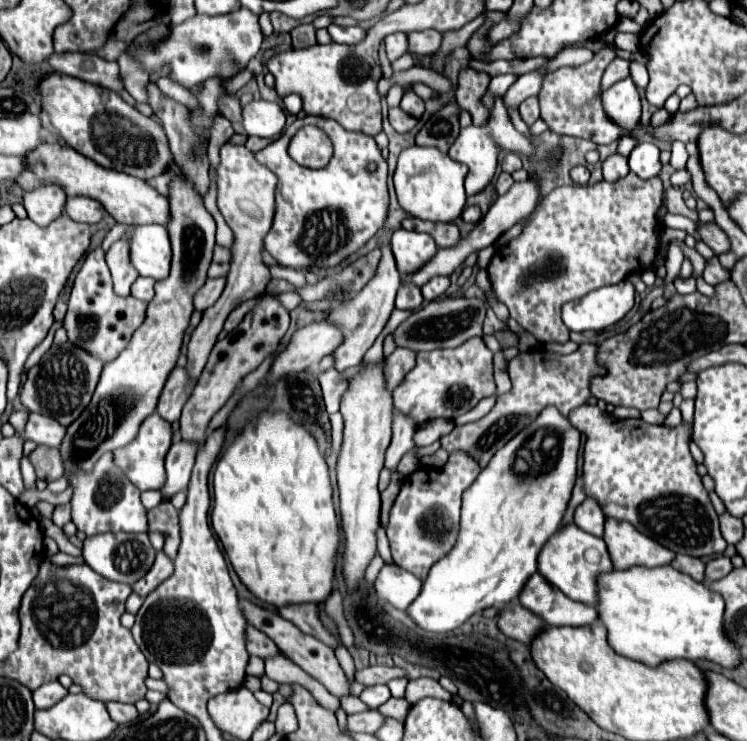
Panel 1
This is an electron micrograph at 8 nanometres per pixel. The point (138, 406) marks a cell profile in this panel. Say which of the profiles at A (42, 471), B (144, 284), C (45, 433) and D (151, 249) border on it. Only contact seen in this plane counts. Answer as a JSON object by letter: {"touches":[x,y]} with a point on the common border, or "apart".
{"A":{"touches":[61,461]},"B":{"touches":[153,292]},"C":{"touches":[62,438]},"D":{"touches":[171,255]}}

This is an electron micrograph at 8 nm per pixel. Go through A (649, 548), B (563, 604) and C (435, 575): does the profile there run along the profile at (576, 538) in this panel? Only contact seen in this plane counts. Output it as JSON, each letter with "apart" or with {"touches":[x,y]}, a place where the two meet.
{"A":{"touches":[609,553]},"B":{"touches":[562,591]},"C":{"touches":[544,545]}}

